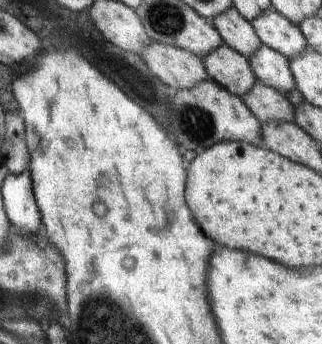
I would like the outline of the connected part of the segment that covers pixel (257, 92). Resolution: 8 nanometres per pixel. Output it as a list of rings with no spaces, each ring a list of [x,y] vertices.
[[[256,80],[247,94],[240,96],[261,124],[294,118],[293,104],[282,91]]]

